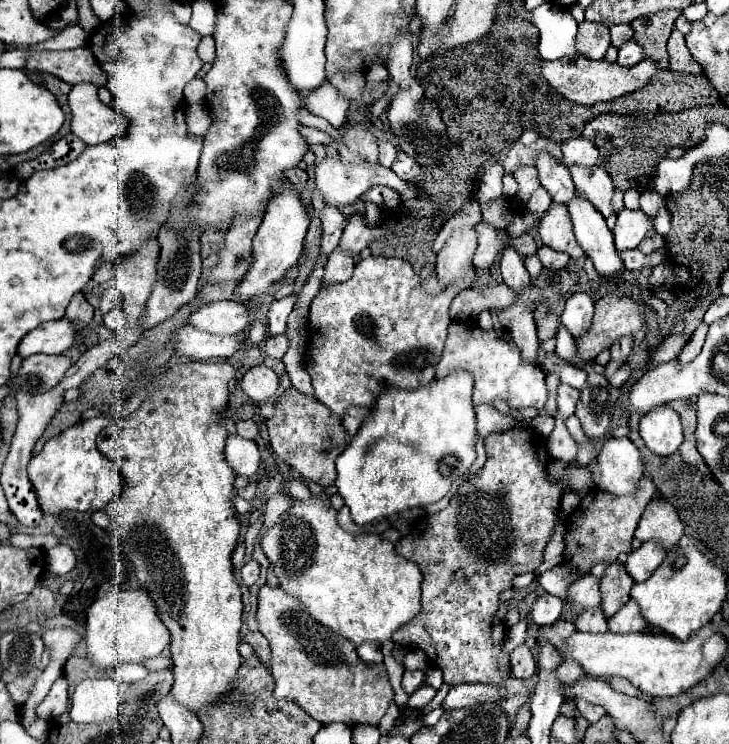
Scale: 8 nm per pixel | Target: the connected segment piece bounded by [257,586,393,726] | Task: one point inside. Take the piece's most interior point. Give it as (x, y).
(312, 666)

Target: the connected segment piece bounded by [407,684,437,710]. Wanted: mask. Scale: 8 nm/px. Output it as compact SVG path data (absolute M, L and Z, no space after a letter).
M425 684L425 686L421 686L417 692L413 692L413 694L409 696L407 705L411 708L422 710L431 700L433 700L435 694L437 694L437 690Z

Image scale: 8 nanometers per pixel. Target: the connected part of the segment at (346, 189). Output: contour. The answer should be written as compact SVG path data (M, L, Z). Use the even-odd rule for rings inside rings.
M327 156L323 158L317 168L315 168L315 186L317 190L321 192L323 200L329 204L329 206L335 206L335 208L343 208L347 204L353 204L355 200L359 200L359 196L363 192L367 192L369 188L373 186L389 186L393 190L397 190L399 194L405 194L407 192L407 186L409 182L401 180L391 168L383 168L383 166L371 166L367 162L357 162L357 164L343 164L339 156Z

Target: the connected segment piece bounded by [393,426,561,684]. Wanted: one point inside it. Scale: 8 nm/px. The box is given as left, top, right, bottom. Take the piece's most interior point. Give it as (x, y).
(497, 525)

